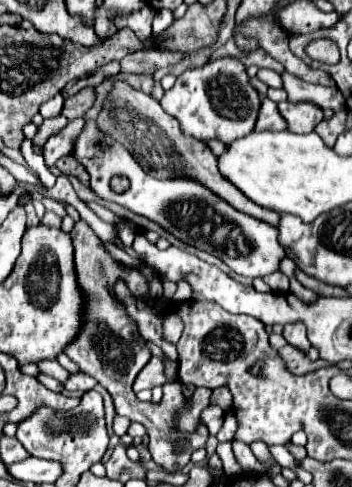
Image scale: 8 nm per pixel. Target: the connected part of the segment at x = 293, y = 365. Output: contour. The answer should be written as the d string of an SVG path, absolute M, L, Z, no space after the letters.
M286 344L284 348L280 348L278 354L280 354L280 358L284 360L286 368L292 370L292 374L306 374L306 372L310 372L310 370L328 366L324 360L318 360L318 362L310 364L310 360L308 360L308 356L306 356L304 352L298 352L296 348L290 348L288 344Z

